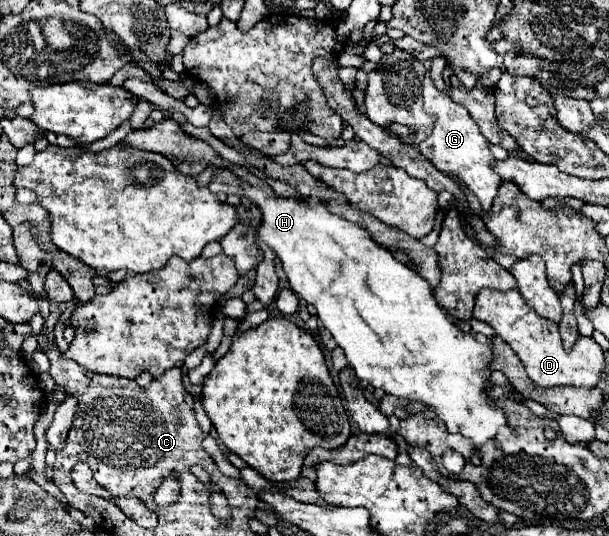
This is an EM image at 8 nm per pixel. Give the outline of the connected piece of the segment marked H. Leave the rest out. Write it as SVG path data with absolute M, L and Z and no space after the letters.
M238 180L236 186L240 186L240 188L246 192L246 196L250 196L252 200L256 200L256 204L258 204L258 208L260 208L260 212L262 212L262 224L258 226L258 238L260 238L262 242L266 242L266 244L276 252L276 256L282 260L282 266L284 266L284 272L286 272L286 276L288 276L288 280L290 280L292 292L298 294L304 302L308 302L308 304L312 304L312 306L316 308L316 314L318 314L322 326L330 330L330 334L332 334L332 338L336 340L336 344L344 350L348 364L354 368L356 376L358 376L364 384L370 384L370 386L374 386L374 388L382 388L386 394L392 394L392 396L398 396L398 398L406 398L406 400L412 400L412 402L422 402L422 404L426 404L430 410L436 412L436 416L438 416L440 420L444 420L446 430L448 430L450 434L462 434L464 438L472 440L472 444L474 444L476 448L480 448L486 440L494 438L494 436L500 432L500 428L508 424L508 418L506 418L506 414L502 412L502 408L494 406L494 404L492 404L492 398L488 396L488 388L492 386L492 382L490 382L490 374L492 374L490 362L494 360L494 358L492 358L492 356L494 356L492 340L490 340L488 336L482 336L482 334L468 334L468 332L464 334L452 320L448 320L448 314L438 306L438 302L436 302L436 298L434 298L432 286L430 286L418 272L414 272L412 268L400 264L400 262L392 256L392 252L390 252L388 248L384 248L384 246L372 242L372 238L370 238L370 236L364 232L364 228L360 228L358 224L346 222L344 218L330 214L330 212L326 210L326 204L320 204L320 206L314 206L314 208L312 208L312 206L308 206L304 200L280 198L280 196L274 196L274 194L268 196L266 192L262 192L262 190L258 190L258 188L254 188L254 186L242 182L242 180Z

